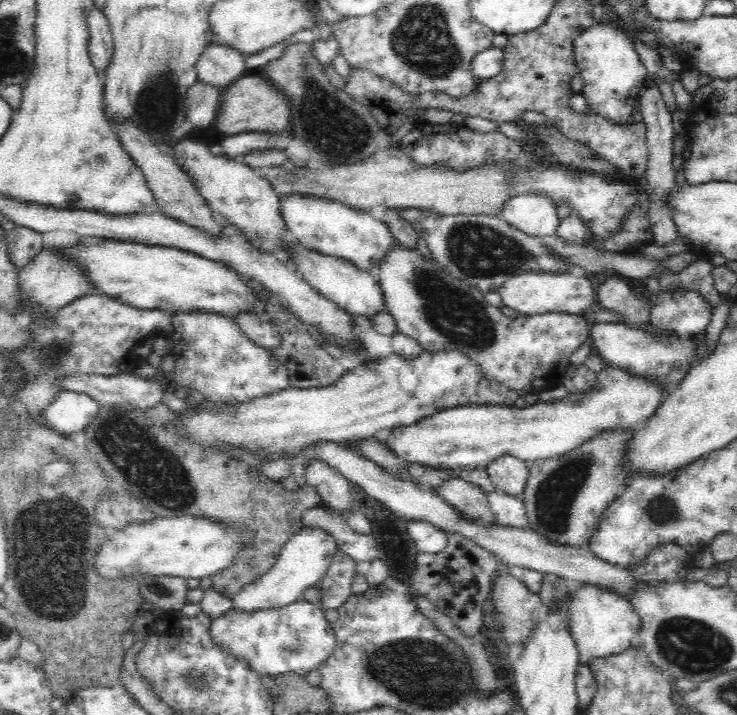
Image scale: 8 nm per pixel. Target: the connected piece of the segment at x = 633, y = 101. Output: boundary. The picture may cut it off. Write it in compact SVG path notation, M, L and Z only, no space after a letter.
M604 18L578 36L573 52L578 76L582 81L580 93L586 99L588 113L607 118L616 124L626 124L628 118L639 110L640 91L650 79L628 30Z

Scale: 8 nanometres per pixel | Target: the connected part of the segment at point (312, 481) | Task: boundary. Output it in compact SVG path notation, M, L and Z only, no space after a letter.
M310 460L304 467L307 484L318 492L322 503L336 509L338 513L348 513L357 508L352 499L349 480L328 466L325 460Z

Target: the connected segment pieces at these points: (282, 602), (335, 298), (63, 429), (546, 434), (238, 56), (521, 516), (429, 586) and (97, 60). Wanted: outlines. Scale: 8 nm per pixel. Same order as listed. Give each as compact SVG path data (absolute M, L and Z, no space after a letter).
M305 527L286 542L270 572L245 586L232 598L232 609L242 613L253 613L257 610L280 608L302 600L306 588L318 586L338 550L336 539L330 534L321 529Z
M291 238L287 242L285 254L287 254L287 263L291 263L293 269L312 286L316 293L341 306L352 316L372 318L376 313L385 312L382 288L378 285L375 272L360 270L342 258L317 253Z
M62 390L43 410L42 424L63 436L72 437L77 432L84 432L86 425L96 418L99 408L99 402L90 395Z
M606 366L596 375L594 386L584 393L517 409L507 406L461 406L443 410L414 424L394 427L385 446L403 462L430 468L474 470L485 468L496 458L510 455L528 465L576 450L582 443L614 429L644 428L664 399L662 385Z
M215 42L202 52L196 66L199 82L216 86L221 90L249 73L245 57L238 50Z
M493 490L487 494L487 500L494 513L496 524L516 529L529 526L522 496L515 497Z
M449 533L448 536L447 546L443 552L419 553L416 556L416 570L410 574L409 589L414 595L426 596L439 611L448 614L452 622L470 638L480 630L482 604L488 606L493 579L504 564L498 560L498 556L487 552L466 536L454 533Z
M90 2L86 23L89 33L89 58L98 70L105 70L113 56L113 41L108 20L102 9Z

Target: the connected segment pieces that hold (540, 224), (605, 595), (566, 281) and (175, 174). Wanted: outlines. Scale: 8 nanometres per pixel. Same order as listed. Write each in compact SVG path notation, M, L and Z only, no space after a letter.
M536 193L521 194L506 200L500 216L516 230L531 237L545 239L556 235L561 221L554 201Z
M584 584L568 593L568 622L580 665L587 666L592 658L613 657L634 646L642 626L629 596L591 584Z
M538 271L515 274L497 292L501 296L502 305L510 306L520 315L528 316L546 313L580 315L592 306L596 295L592 292L590 280L577 271L568 273Z
M125 120L121 123L116 123L112 127L124 151L128 153L135 165L142 171L147 185L152 191L158 210L170 215L175 220L180 220L192 227L198 227L198 229L204 229L212 237L219 237L224 227L214 220L211 208L204 198L200 196L190 175L176 165L174 158L167 151L159 148L150 139L150 135L136 127L136 124Z

